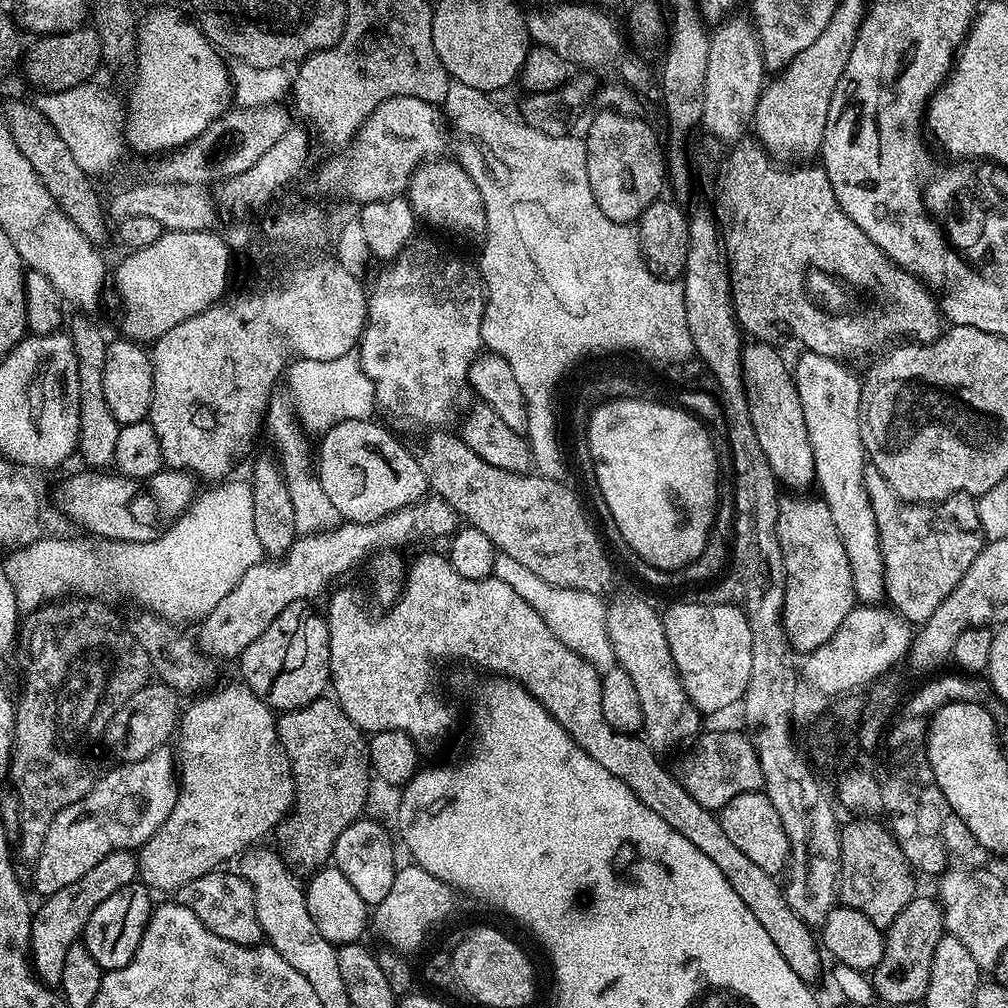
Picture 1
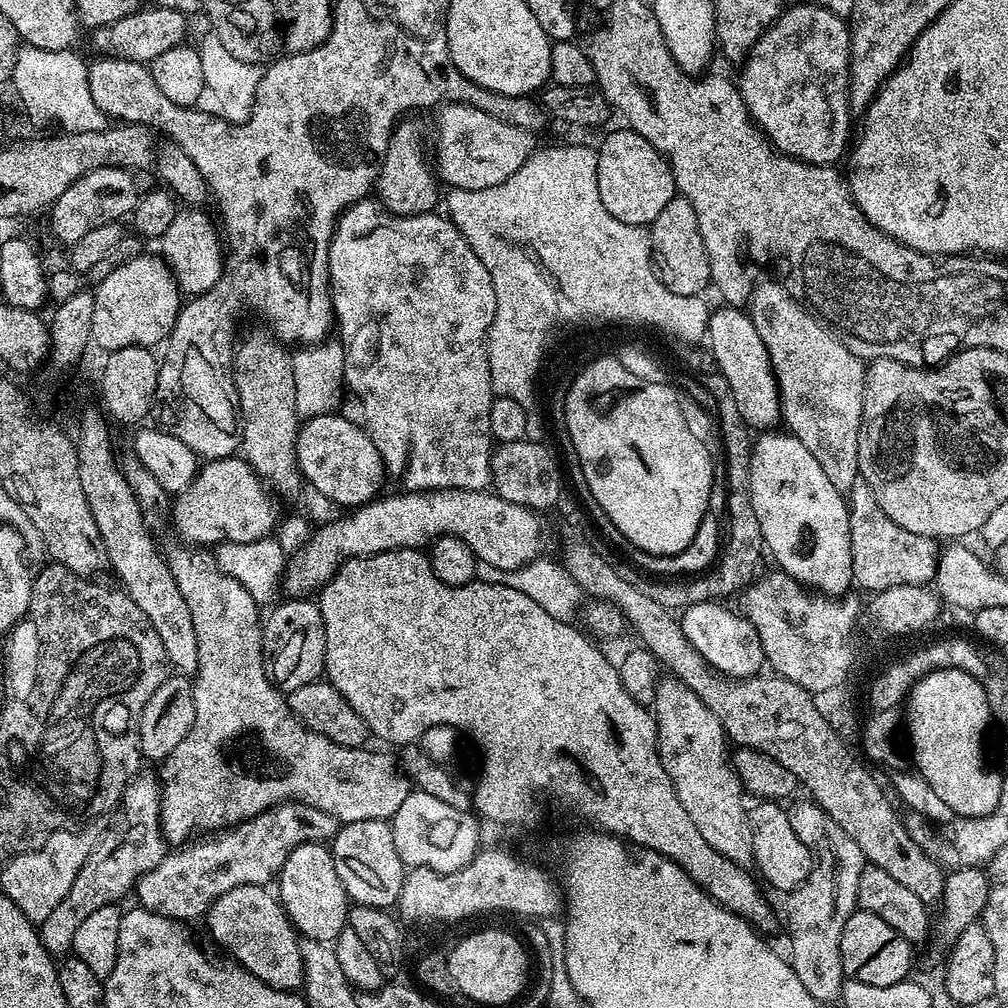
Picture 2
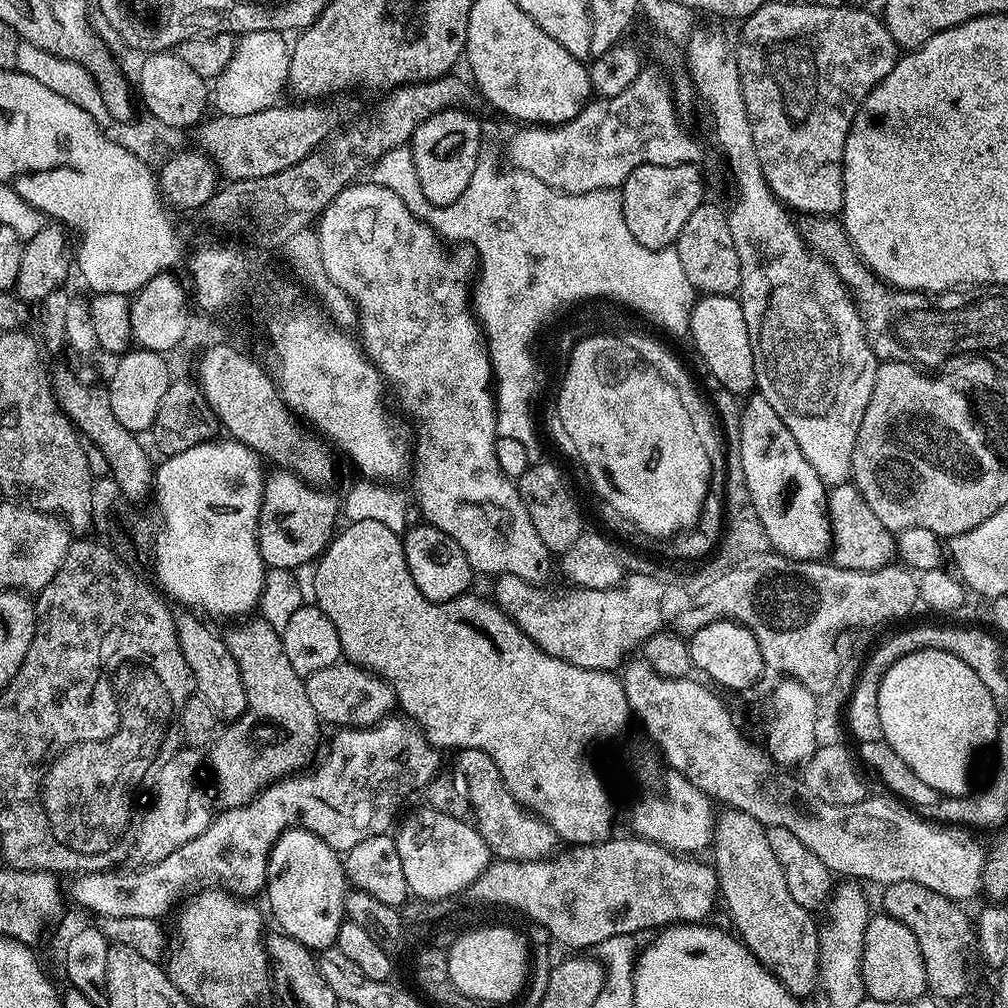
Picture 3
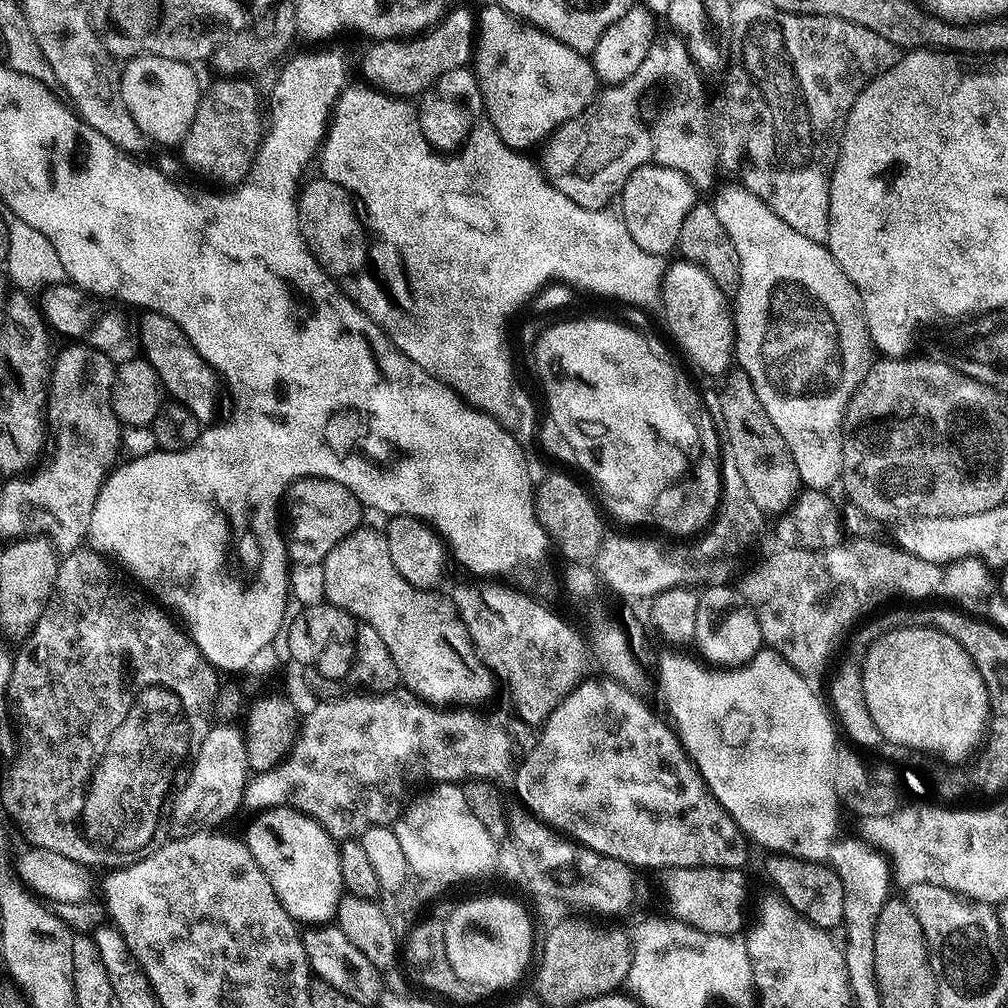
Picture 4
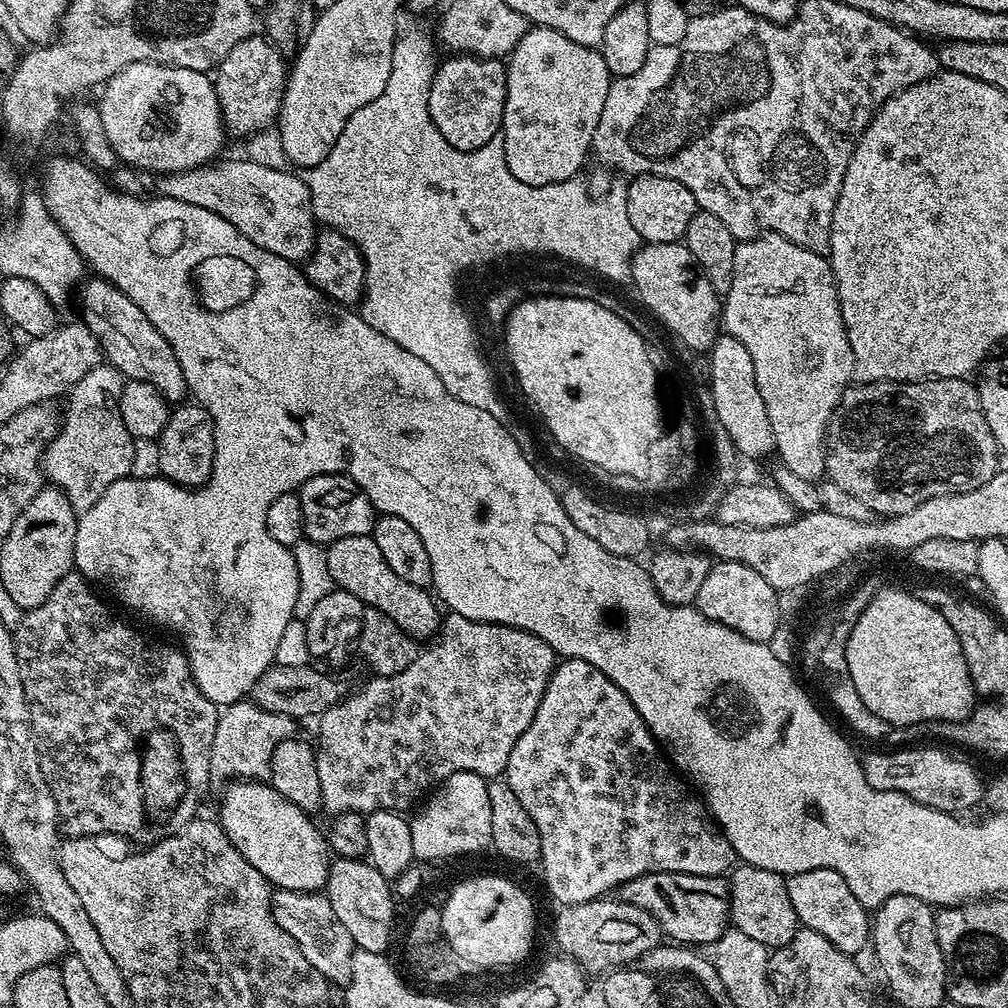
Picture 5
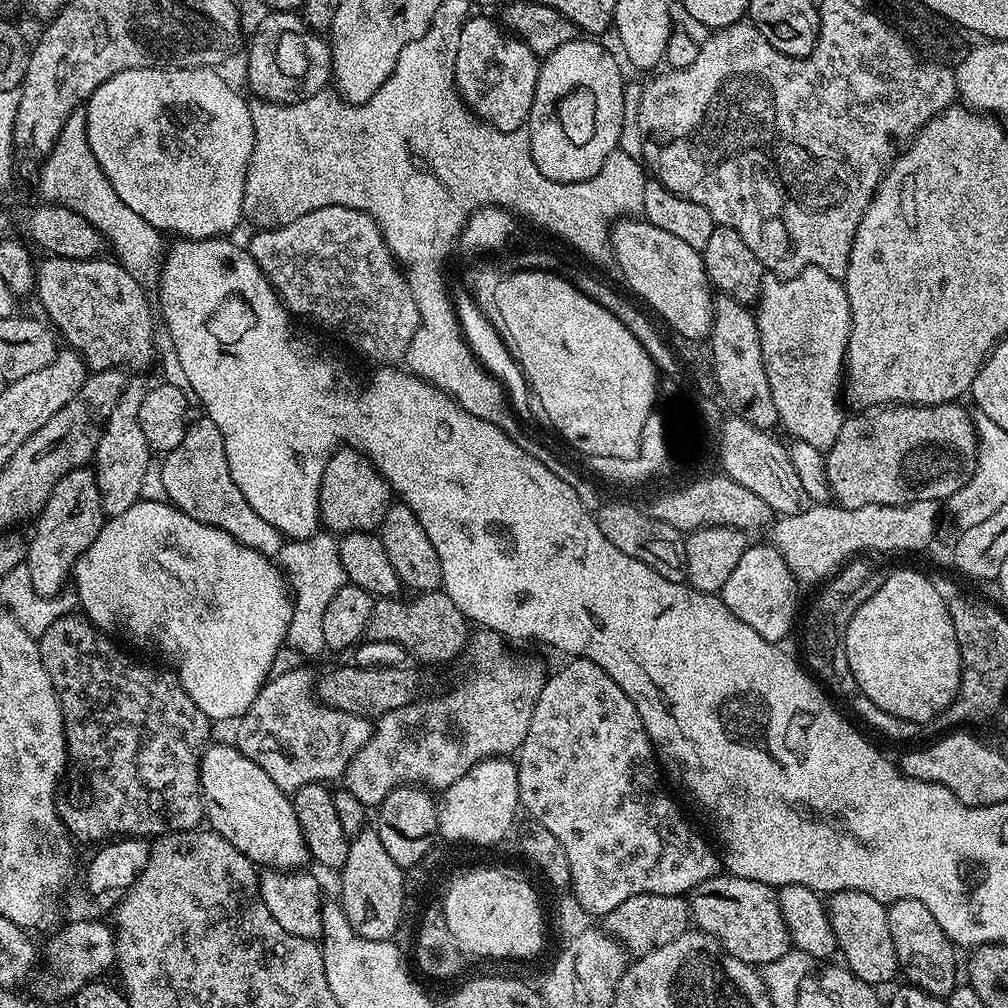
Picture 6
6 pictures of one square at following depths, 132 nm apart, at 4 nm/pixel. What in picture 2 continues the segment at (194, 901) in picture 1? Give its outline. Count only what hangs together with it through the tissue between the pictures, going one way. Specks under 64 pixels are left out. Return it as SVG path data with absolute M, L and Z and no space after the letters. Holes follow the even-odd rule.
M259 884L226 890L207 910L208 932L245 971L278 991L295 993L304 986L301 937L285 916L284 905L268 891Z

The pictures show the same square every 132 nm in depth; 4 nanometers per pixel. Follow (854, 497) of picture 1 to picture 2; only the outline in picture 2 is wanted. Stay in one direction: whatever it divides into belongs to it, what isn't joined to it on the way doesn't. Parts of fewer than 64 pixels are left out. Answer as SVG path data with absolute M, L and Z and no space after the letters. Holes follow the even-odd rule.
M757 283L752 290L750 315L772 363L772 373L776 375L776 385L780 388L780 409L787 431L798 437L806 450L818 458L818 466L834 482L839 492L847 494L860 475L858 466L858 434L860 419L864 413L864 373L865 361L855 356L833 332L829 332L819 320L788 295L783 283Z

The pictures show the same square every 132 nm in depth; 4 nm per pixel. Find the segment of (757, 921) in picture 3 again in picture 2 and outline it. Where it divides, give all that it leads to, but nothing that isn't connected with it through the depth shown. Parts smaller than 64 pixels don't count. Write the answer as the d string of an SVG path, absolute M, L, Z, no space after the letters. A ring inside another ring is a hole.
M671 674L665 677L665 680L663 677L656 685L654 701L654 719L662 766L666 774L670 774L672 785L682 806L686 806L686 814L694 822L694 826L698 826L698 834L702 834L702 838L706 838L706 842L726 858L737 862L751 861L752 845L748 842L746 803L744 804L746 796L742 791L740 779L734 774L729 753L727 751L724 753L726 737L722 722L718 722L718 718L698 698L698 694L694 694L694 690L687 688Z

